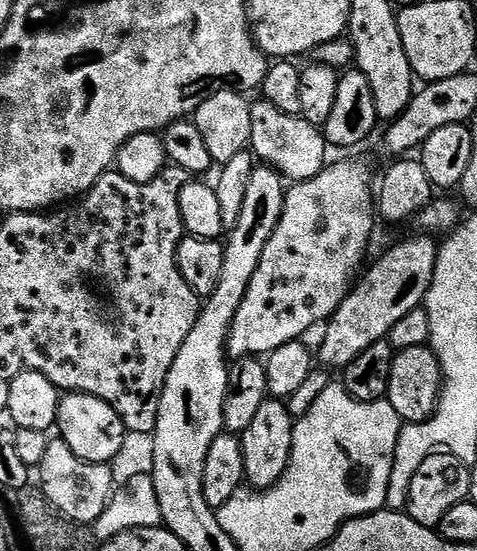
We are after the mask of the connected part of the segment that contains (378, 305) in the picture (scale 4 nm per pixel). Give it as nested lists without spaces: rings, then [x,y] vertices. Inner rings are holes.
[[[418,233],[415,239],[406,239],[388,248],[367,269],[366,276],[351,286],[350,294],[325,324],[322,348],[316,351],[323,368],[345,369],[349,363],[356,361],[356,357],[360,357],[360,353],[364,353],[364,349],[368,349],[368,345],[376,345],[376,341],[387,338],[392,325],[396,325],[400,317],[425,304],[436,269],[438,248],[439,244],[429,234]]]

